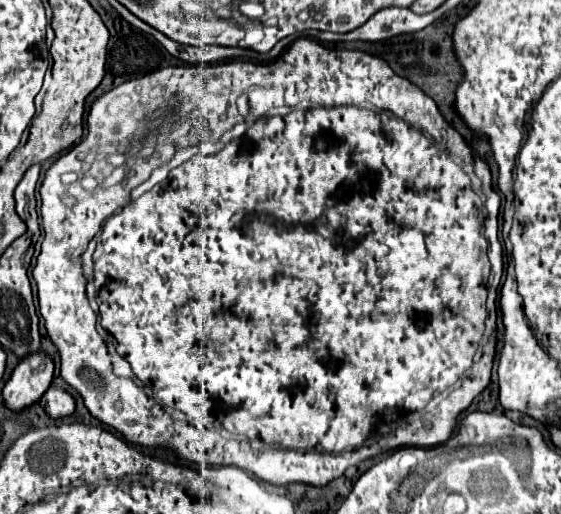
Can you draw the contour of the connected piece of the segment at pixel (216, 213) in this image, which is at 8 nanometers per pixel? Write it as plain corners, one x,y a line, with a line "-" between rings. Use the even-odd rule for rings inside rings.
299,38
295,42
297,44
293,44
281,58
277,58
271,64
221,60
221,62
213,62
205,66
169,66
169,68
161,68
157,72
145,74
141,78
129,80
109,90
101,98
97,98
91,104
91,110
87,116
87,138
81,140
77,146
73,146
47,170
43,186
39,190
42,201
41,226
45,228
45,240
41,244
41,254
37,256
37,266
33,268
33,278
39,288
39,312
45,318
47,334
51,342
57,346
61,356
61,378
81,394
91,416
95,416
103,424
121,432
127,442
135,446
145,446
145,448
167,448
177,458
189,460
201,466
237,466
241,470
255,474
259,480
275,484
275,486
293,484
293,482
325,486
327,482
339,478
349,466
355,466
367,458
379,456
387,450
393,450
399,446
427,448
427,446
437,446
441,442
447,442
447,438
453,434
457,426
459,412
467,410
471,402
487,388
491,380
493,358
495,358
496,336
491,336
489,342
482,346
481,368
471,370
471,376
465,378
457,390
449,394
441,394
449,390
459,380
459,376
473,364
473,356
483,338
485,324
487,326
487,319
485,322
487,284
489,280
497,280
500,286
504,254
497,234
499,234
498,216
502,197
492,186
489,164
473,154
473,150
467,146
461,134
455,132
453,126
445,122
437,104
421,88
411,84
407,78
397,76
383,58
377,58
359,50
329,50
309,38
-
255,88
257,92
261,90
261,104
251,104
249,116
237,118
237,114
233,114
233,106
229,108
229,100
233,102
233,96
229,94
235,92
239,96
241,92
253,92
-
301,100
309,100
321,106
295,106
-
275,106
279,106
279,112
267,114
-
357,106
359,108
373,106
379,110
387,110
387,112
393,112
397,118
393,118
393,114
373,114
373,110
357,110
-
237,122
245,122
247,132
241,130
241,126
236,126
-
225,133
228,133
227,140
239,139
239,142
229,142
221,152
213,154
214,144
-
447,152
451,152
453,157
471,162
475,166
476,176
482,179
487,211
484,222
483,202
473,192
471,178
465,174
465,170
459,164
453,162
449,154
445,154
-
93,236
97,241
97,248
93,252
93,282
99,294
97,304
99,304
101,326
113,338
113,346
117,354
121,354
129,362
134,380
119,378
113,374
107,344
97,334
95,312
91,310
87,294
85,294
83,270
73,262
75,258
83,254
83,250
87,248

